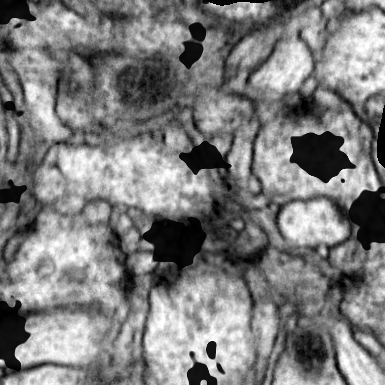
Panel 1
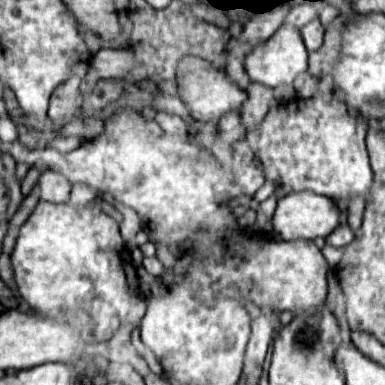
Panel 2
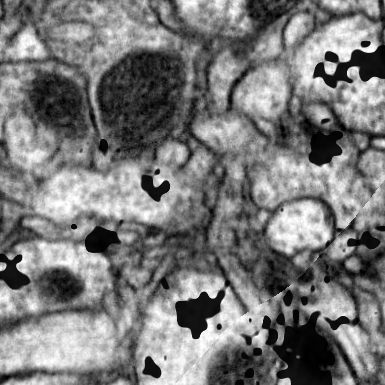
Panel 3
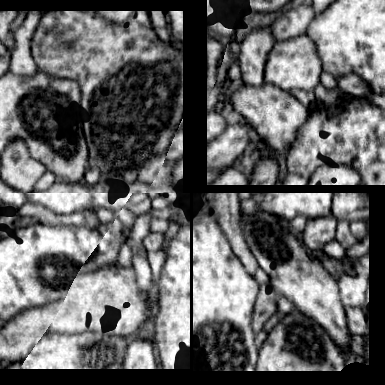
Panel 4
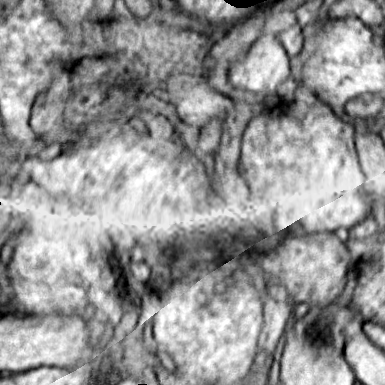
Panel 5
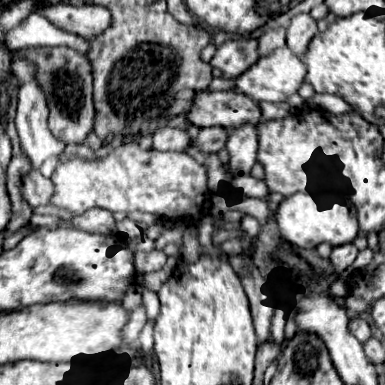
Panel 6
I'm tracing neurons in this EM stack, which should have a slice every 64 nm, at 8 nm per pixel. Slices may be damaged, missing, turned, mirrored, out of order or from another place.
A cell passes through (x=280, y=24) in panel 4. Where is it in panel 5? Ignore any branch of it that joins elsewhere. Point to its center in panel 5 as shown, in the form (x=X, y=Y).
(x=273, y=25)

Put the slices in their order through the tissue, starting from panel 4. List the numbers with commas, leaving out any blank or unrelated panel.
4, 3, 6, 1, 5, 2

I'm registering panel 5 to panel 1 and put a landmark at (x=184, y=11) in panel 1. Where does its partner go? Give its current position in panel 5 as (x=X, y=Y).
(x=160, y=12)

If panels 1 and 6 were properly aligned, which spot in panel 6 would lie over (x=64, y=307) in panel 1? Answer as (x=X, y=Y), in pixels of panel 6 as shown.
(x=53, y=304)

